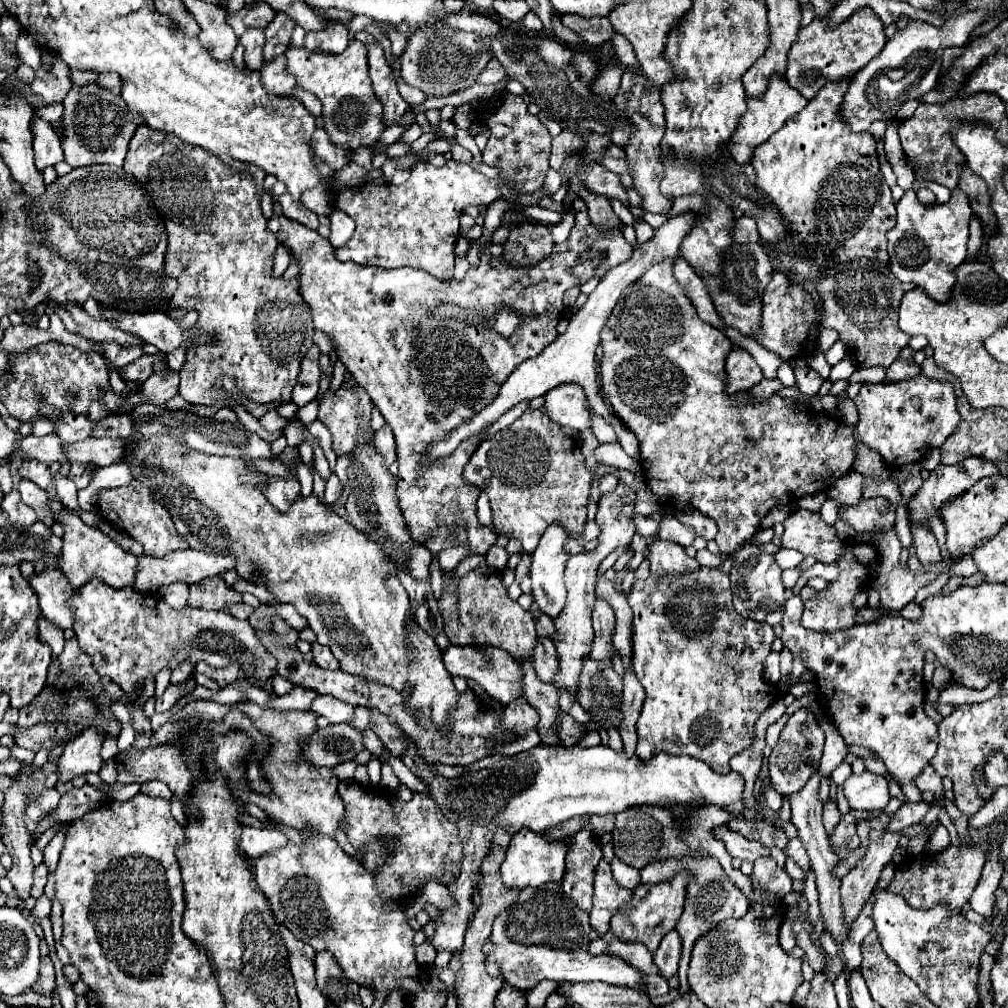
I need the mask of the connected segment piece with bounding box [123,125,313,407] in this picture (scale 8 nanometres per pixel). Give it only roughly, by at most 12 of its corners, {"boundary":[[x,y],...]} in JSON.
{"boundary":[[141,125],[123,169],[199,311],[195,405],[291,401],[313,317],[253,177]]}

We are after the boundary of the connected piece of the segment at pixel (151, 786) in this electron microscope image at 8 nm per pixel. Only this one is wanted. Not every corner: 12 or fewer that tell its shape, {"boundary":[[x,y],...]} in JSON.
{"boundary":[[159,781],[143,783],[141,793],[171,801],[171,791]]}

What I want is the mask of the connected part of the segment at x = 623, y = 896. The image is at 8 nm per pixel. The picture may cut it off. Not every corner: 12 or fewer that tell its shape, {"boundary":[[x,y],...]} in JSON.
{"boundary":[[607,861],[595,871],[591,927],[603,937],[631,901]]}

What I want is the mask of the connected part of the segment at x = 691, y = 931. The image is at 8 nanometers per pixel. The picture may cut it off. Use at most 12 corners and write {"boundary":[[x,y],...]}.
{"boundary":[[715,857],[655,861],[647,885],[691,871],[681,937],[679,993],[687,995],[693,943],[749,901]]}

